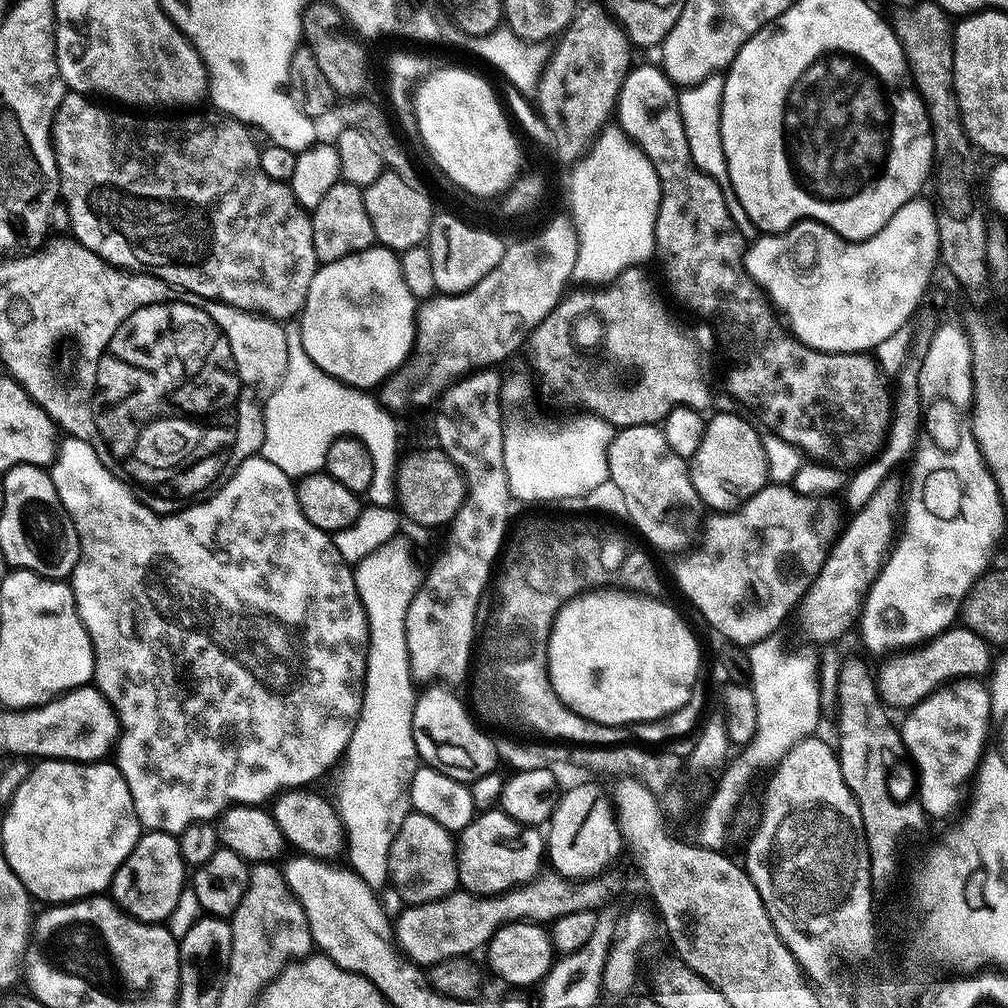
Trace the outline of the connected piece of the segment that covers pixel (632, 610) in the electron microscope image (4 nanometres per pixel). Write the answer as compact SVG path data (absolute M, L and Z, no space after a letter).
M612 587L584 591L556 611L548 639L548 677L558 698L582 718L635 726L678 710L690 698L690 690L697 687L700 676L700 644L691 626L670 605L663 604L663 599Z

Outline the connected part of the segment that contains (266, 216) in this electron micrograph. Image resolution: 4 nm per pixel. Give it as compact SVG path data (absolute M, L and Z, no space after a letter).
M68 90L52 119L52 149L60 175L60 200L63 207L64 204L68 207L68 220L72 223L71 235L74 239L115 268L157 276L159 280L179 288L181 292L193 292L207 300L221 300L223 304L240 308L244 312L255 312L270 320L288 322L291 316L292 319L299 317L318 267L314 254L312 218L309 209L296 201L291 187L285 181L270 178L266 175L266 170L262 170L261 145L256 144L252 137L253 129L240 120L215 110L196 110L191 114L133 114L128 110L111 112L103 106L108 107L83 92Z

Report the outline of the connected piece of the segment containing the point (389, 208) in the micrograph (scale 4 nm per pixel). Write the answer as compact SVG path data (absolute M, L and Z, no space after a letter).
M386 170L362 191L366 202L366 215L370 217L370 226L374 226L377 245L391 248L399 254L410 250L410 246L418 246L427 241L434 207L432 208L431 198L420 189L420 186L405 182L398 178L396 172Z

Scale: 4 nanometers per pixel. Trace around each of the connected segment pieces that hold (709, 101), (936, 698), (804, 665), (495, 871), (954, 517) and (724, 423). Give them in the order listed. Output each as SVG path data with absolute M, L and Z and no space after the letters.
M717 74L706 78L701 84L693 84L685 87L679 93L680 113L682 114L682 126L686 130L686 142L690 145L690 158L722 190L722 198L726 198L726 210L730 210L730 218L738 226L738 230L744 236L745 241L751 242L756 239L758 230L754 222L750 222L750 214L742 210L742 202L738 202L738 194L734 194L734 186L730 180L728 167L726 166L726 150L722 144L722 94L724 93L724 76Z
M974 676L952 680L907 709L905 716L908 717L904 724L899 725L900 736L904 739L905 753L910 760L912 756L916 772L920 775L919 807L929 817L955 813L961 807L959 788L973 779L990 739L992 711L989 685Z
M773 634L747 649L749 656L750 687L758 706L757 737L781 736L785 749L793 748L822 724L819 704L818 660L808 652L787 656L780 645L779 635Z
M499 810L483 812L473 816L471 822L458 833L456 865L460 875L459 887L465 892L473 892L475 896L496 896L500 892L517 888L541 871L540 860L542 864L546 856L546 840L539 827L519 824L517 820Z
M979 474L957 480L936 476L936 484L928 484L928 492L920 492L920 484L909 485L906 524L876 581L868 587L858 617L860 636L870 651L906 650L957 623L966 594L976 579L989 571L988 559L1004 532L1002 502L976 500L1000 498L997 485L990 492L976 492L982 478Z
M720 412L704 426L702 443L690 457L694 490L713 513L734 512L770 483L761 429L732 412Z

